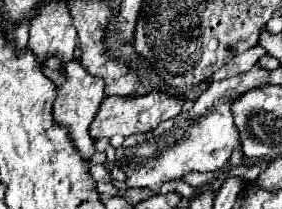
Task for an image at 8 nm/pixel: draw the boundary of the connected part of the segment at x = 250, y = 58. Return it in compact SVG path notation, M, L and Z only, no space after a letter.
M255 46L251 50L247 50L247 54L239 54L237 58L231 58L221 70L217 70L213 74L213 78L207 78L205 82L219 82L219 80L225 80L225 78L231 78L231 76L237 76L237 74L243 74L247 70L251 70L251 66L261 60L265 56L265 50L261 46Z

